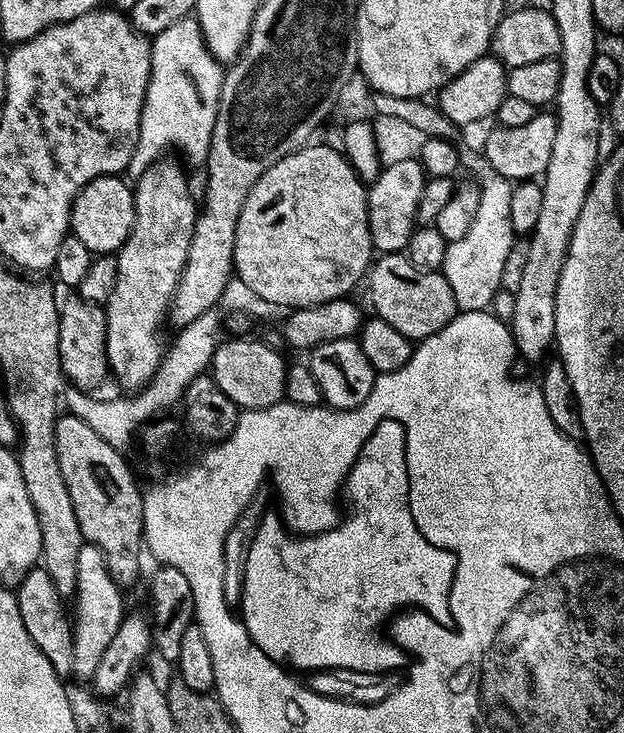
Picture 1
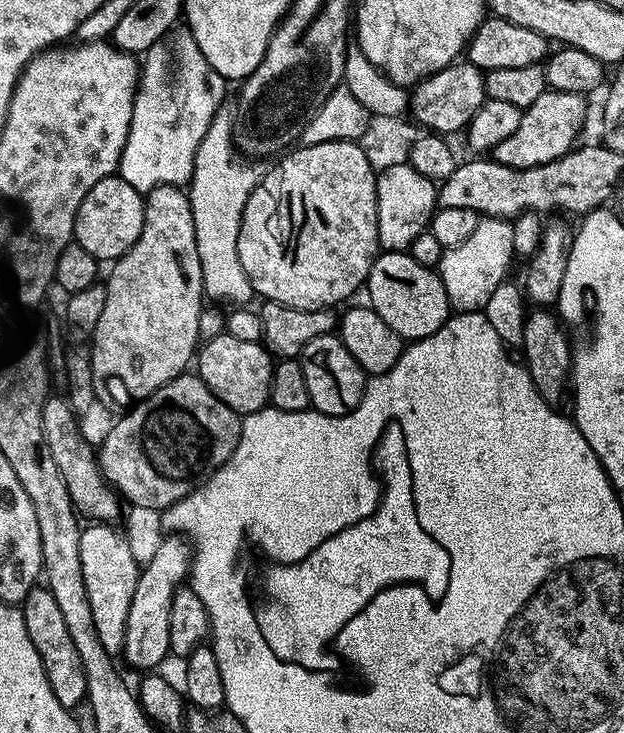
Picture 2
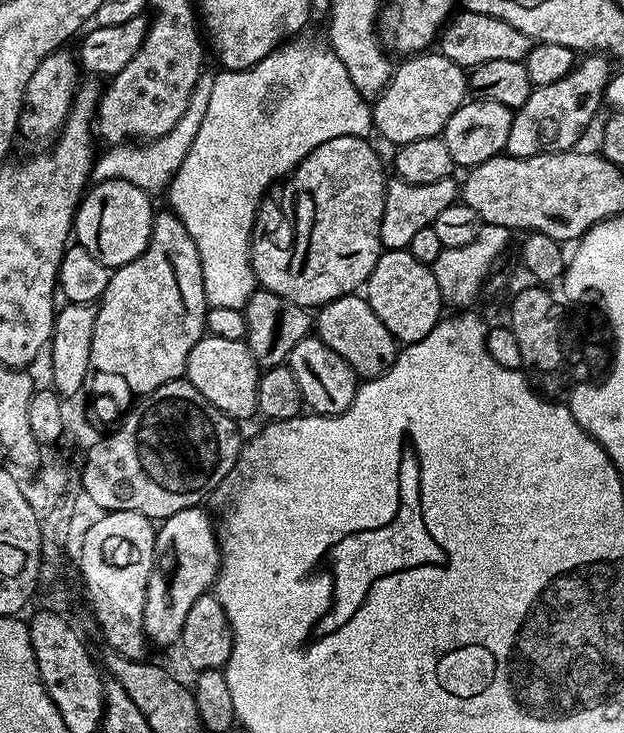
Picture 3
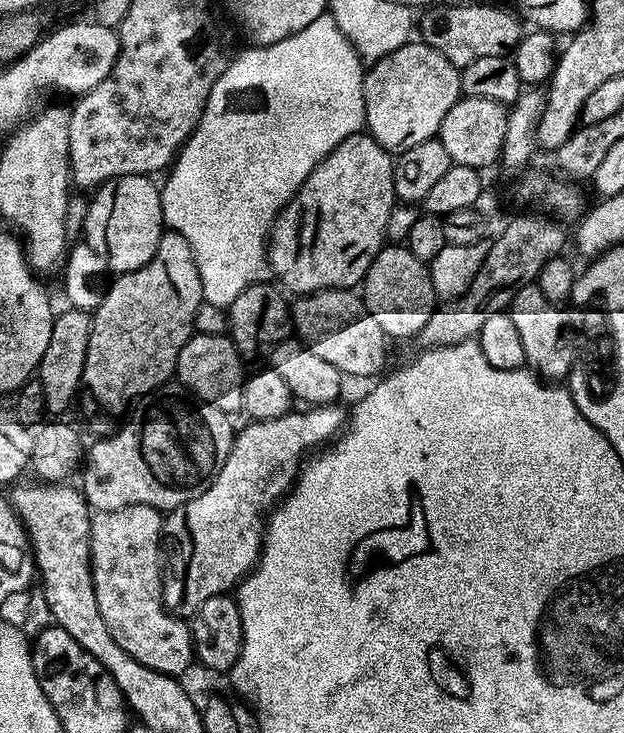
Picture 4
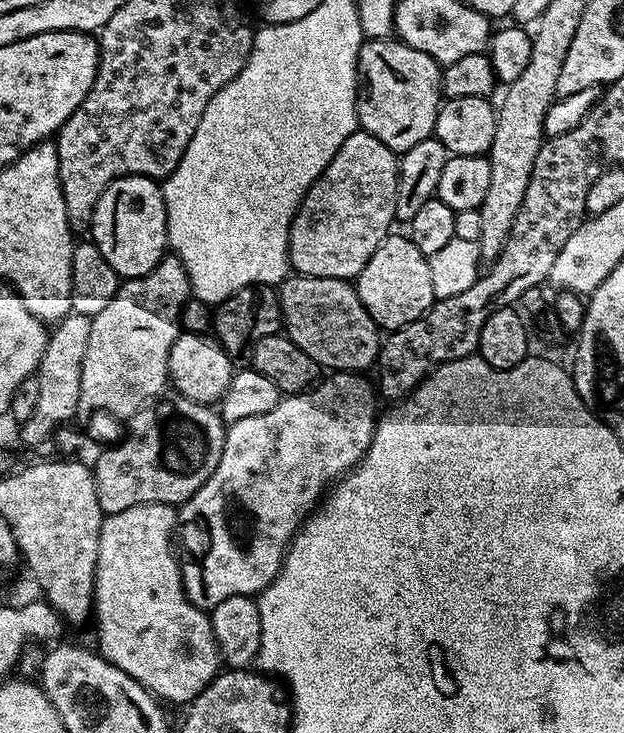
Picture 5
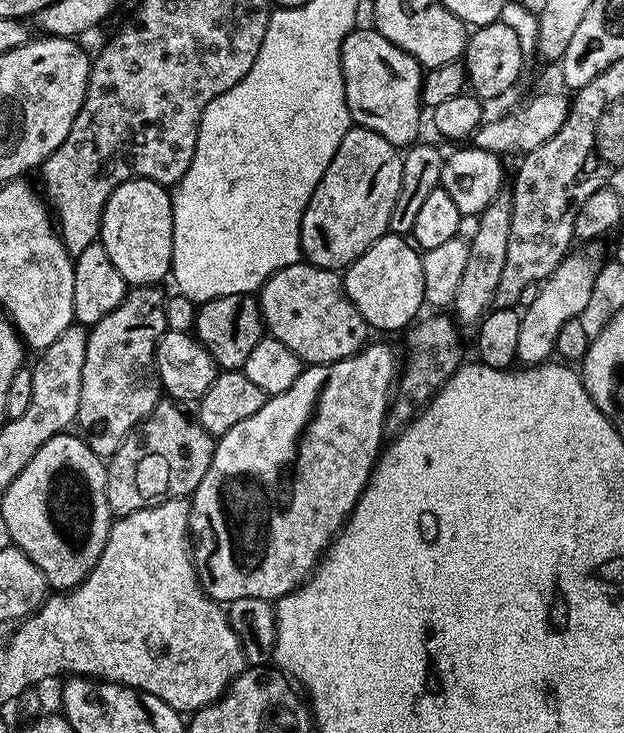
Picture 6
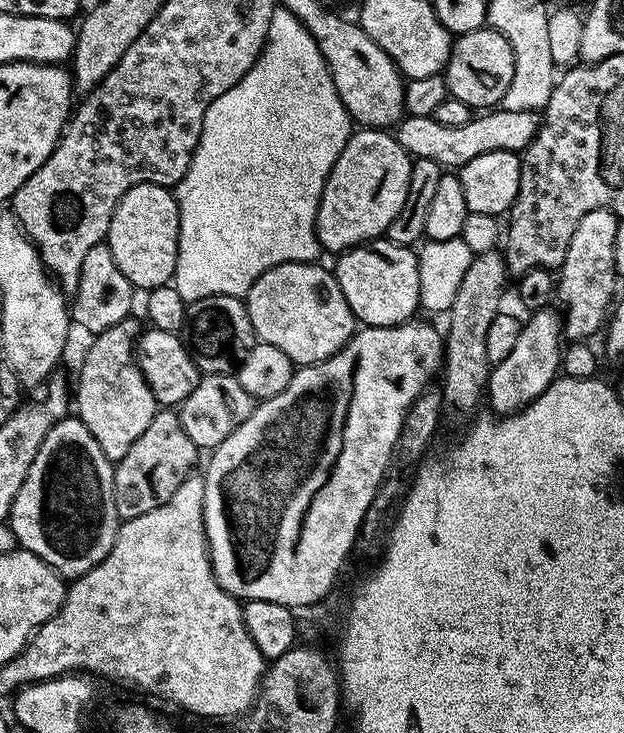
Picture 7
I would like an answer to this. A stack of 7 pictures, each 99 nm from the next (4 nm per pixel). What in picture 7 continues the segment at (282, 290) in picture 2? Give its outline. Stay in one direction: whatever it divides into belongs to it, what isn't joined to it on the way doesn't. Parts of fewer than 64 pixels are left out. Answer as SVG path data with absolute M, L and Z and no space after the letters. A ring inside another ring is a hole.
M365 127L353 131L322 190L316 215L316 241L321 249L339 254L381 239L406 202L412 162L391 131Z

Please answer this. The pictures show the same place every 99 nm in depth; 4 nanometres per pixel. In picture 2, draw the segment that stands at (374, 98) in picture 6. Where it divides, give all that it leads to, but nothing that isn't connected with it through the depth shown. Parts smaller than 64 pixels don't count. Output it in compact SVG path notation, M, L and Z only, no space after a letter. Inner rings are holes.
M457 62L427 76L411 89L410 116L424 130L435 130L440 134L463 133L485 99L484 73L473 64Z

